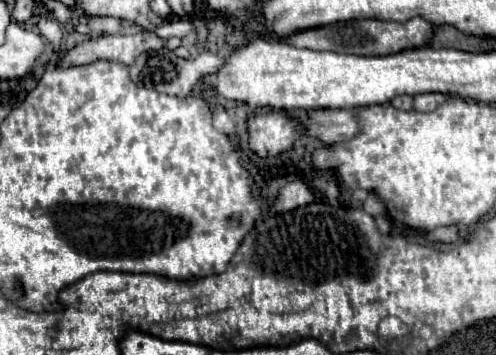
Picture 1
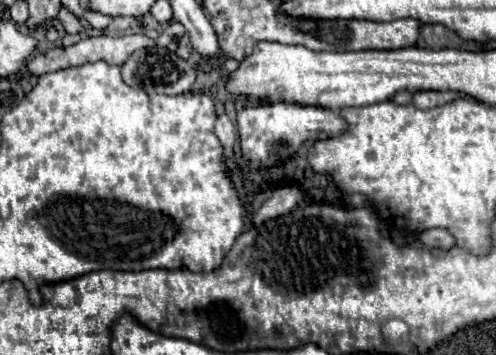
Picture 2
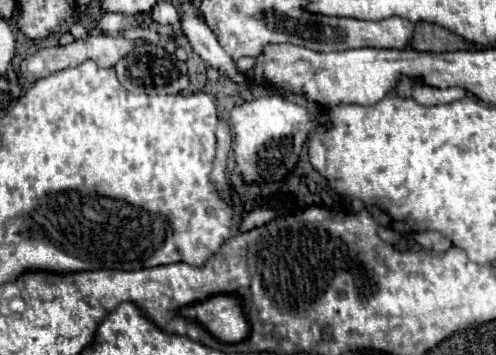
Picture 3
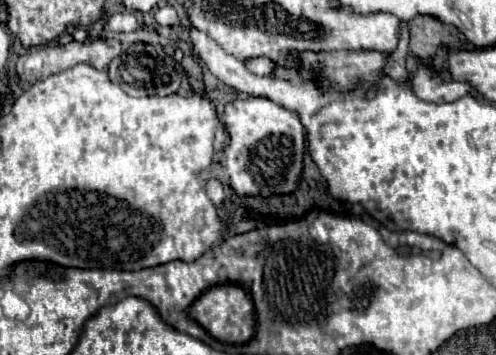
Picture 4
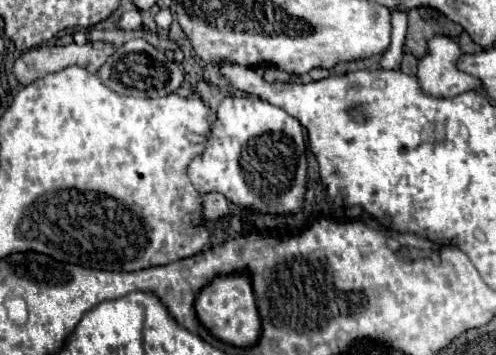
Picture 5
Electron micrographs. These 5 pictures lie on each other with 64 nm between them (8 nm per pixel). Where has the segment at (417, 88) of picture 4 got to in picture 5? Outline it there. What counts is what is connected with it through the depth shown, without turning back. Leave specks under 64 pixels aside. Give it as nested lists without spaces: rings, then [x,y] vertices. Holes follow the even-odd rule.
[[[438,36],[430,40],[428,54],[418,62],[416,74],[424,94],[432,98],[454,98],[480,86],[480,80],[454,68],[460,54],[462,50],[452,38]]]

